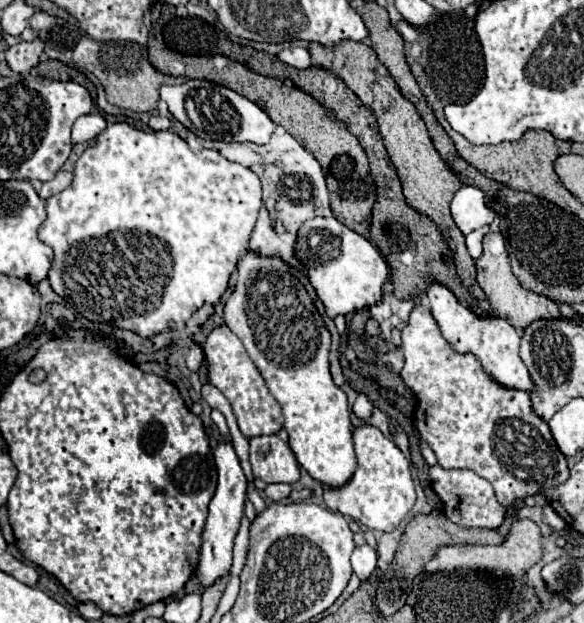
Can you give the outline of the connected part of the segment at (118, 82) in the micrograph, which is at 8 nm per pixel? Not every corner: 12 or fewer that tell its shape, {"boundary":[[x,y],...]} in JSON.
{"boundary":[[81,36],[73,64],[99,78],[113,106],[157,108],[163,84],[147,46]]}

